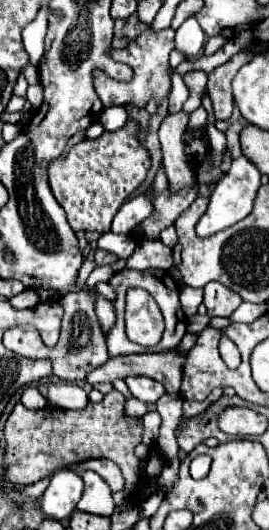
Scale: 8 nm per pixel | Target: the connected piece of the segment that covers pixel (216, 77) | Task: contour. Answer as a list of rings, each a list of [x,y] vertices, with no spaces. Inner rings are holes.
[[[237,53],[229,63],[217,67],[211,75],[209,75],[209,83],[207,83],[207,93],[211,97],[213,103],[213,115],[217,121],[227,121],[233,113],[233,101],[231,101],[231,81],[237,75],[237,71],[249,63],[249,59],[253,59],[253,53]]]

